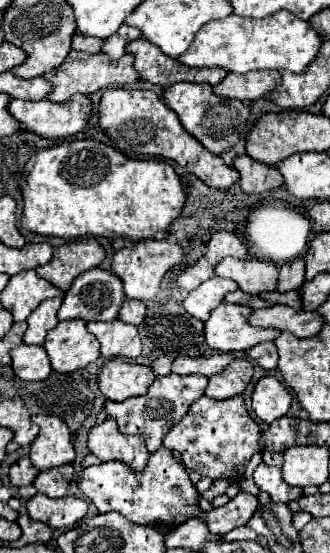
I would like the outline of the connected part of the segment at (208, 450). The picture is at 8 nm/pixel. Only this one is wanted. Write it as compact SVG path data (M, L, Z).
M201 396L189 406L189 412L181 418L181 422L177 422L167 432L167 436L163 438L163 446L181 452L187 468L193 468L201 476L209 476L215 480L219 476L231 478L243 474L251 456L259 452L259 436L261 430L247 414L241 396L233 396L229 400L213 400Z

